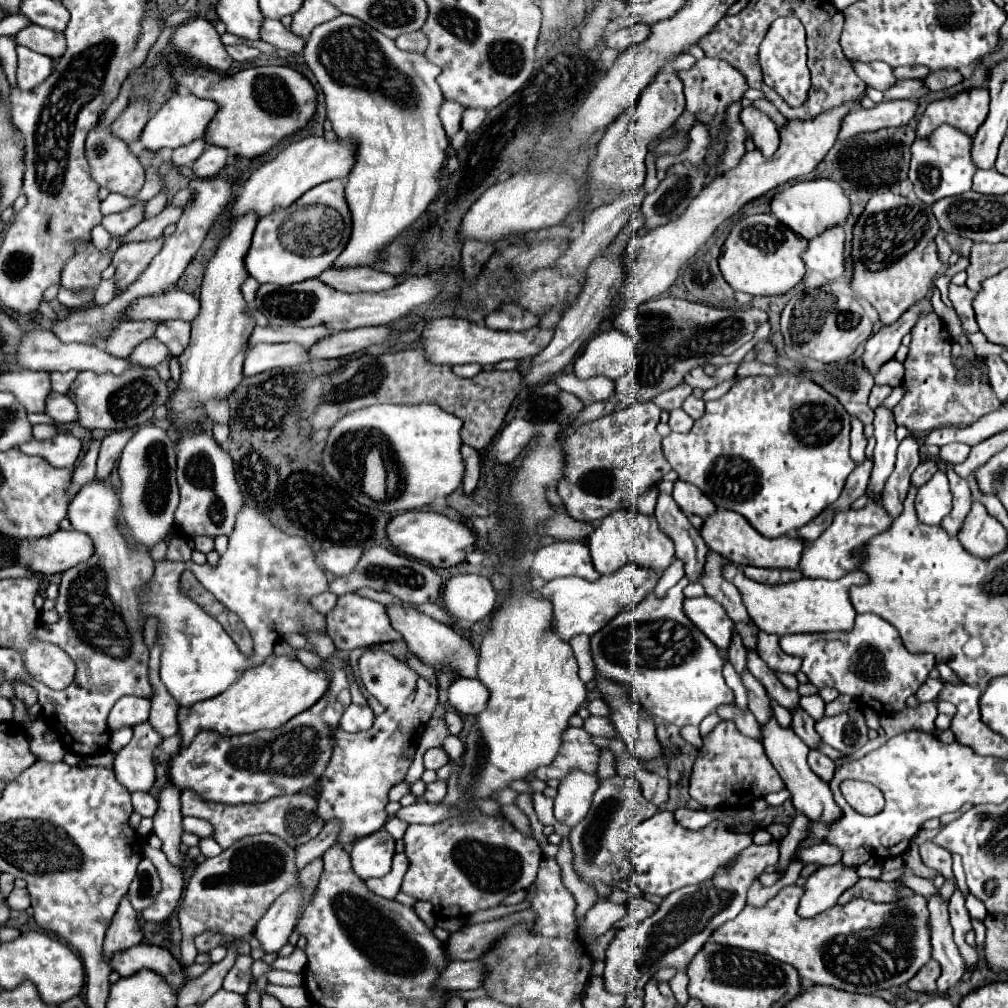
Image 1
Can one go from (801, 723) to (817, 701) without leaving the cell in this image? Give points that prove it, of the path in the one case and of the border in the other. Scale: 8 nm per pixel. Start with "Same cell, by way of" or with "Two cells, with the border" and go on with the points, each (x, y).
Two cells, with the border (799, 705), (801, 705), (801, 708), (803, 708), (803, 710), (807, 712), (809, 716), (812, 716), (812, 719), (815, 719), (816, 721)

